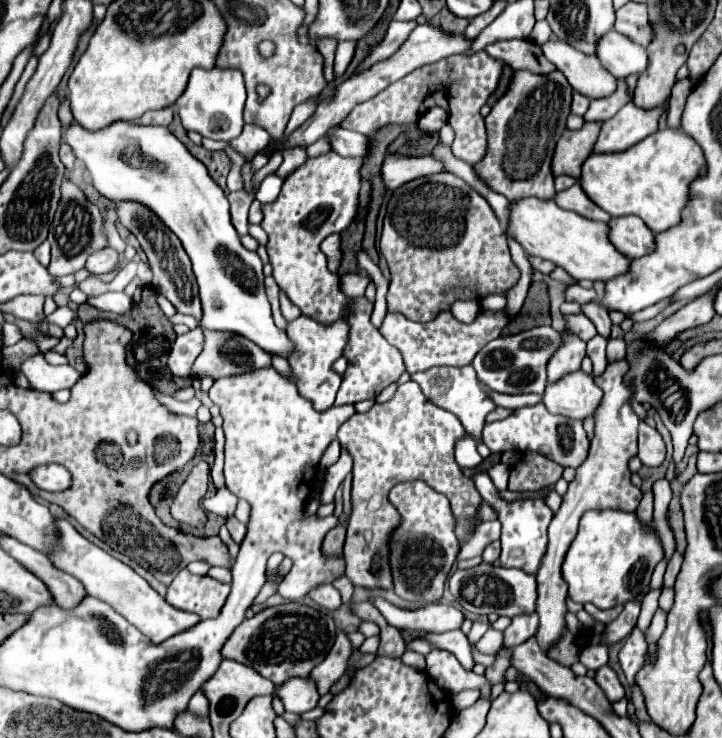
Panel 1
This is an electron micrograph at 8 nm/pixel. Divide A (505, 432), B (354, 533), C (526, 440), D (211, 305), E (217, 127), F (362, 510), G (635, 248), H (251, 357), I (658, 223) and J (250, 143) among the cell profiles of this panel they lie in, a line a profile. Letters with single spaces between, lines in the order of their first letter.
A C
B F
D
E
G
H
I
J

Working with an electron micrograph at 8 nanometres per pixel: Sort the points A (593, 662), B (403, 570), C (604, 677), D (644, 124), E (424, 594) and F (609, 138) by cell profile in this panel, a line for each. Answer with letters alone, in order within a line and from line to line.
A
B E
C
D F

